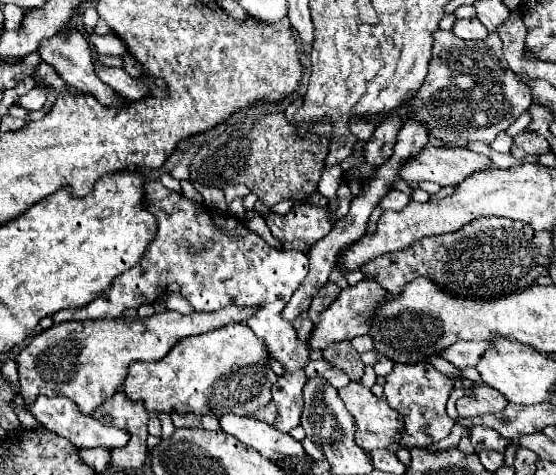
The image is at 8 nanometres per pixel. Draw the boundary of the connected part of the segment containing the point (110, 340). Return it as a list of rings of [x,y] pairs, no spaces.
[[[232,304],[216,312],[178,314],[166,310],[148,318],[104,318],[54,324],[52,328],[34,336],[16,358],[20,394],[24,396],[26,404],[34,402],[34,398],[40,394],[68,394],[68,398],[72,398],[72,402],[76,402],[84,414],[92,414],[118,390],[132,362],[162,360],[180,340],[218,330],[232,322],[246,324],[250,316],[254,316],[254,308]]]

